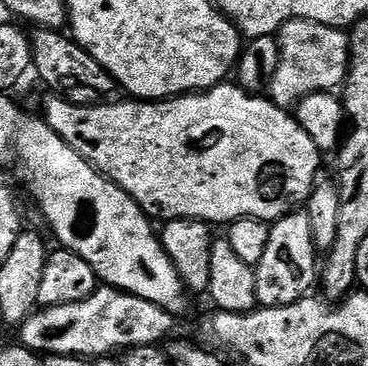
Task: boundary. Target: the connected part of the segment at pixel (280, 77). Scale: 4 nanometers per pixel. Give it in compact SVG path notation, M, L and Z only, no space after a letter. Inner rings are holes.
M289 20L279 30L281 64L271 81L269 97L284 108L294 108L305 96L330 94L338 91L347 81L347 69L351 59L351 40L346 29L317 24L313 20Z

